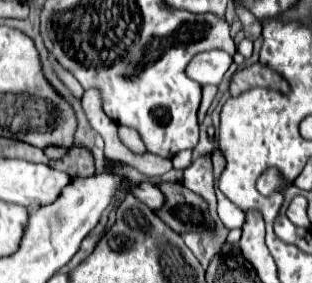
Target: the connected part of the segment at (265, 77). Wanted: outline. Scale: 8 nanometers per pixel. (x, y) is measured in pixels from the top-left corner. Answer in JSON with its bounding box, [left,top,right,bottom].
[229,63,289,97]

